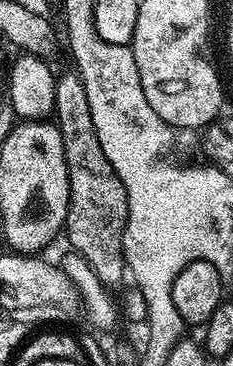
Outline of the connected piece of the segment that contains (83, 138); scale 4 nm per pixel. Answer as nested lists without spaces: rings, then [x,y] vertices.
[[[69,69],[56,78],[56,101],[54,102],[53,118],[60,137],[64,141],[64,157],[68,165],[68,213],[64,235],[70,238],[69,246],[88,261],[88,265],[95,270],[100,281],[105,285],[118,283],[127,274],[126,258],[122,252],[122,242],[126,232],[126,218],[128,217],[128,193],[124,181],[112,169],[112,161],[104,157],[104,149],[100,149],[100,137],[96,137],[96,125],[92,125],[92,109],[88,109],[88,93],[84,93],[84,81],[78,76],[77,70]]]

